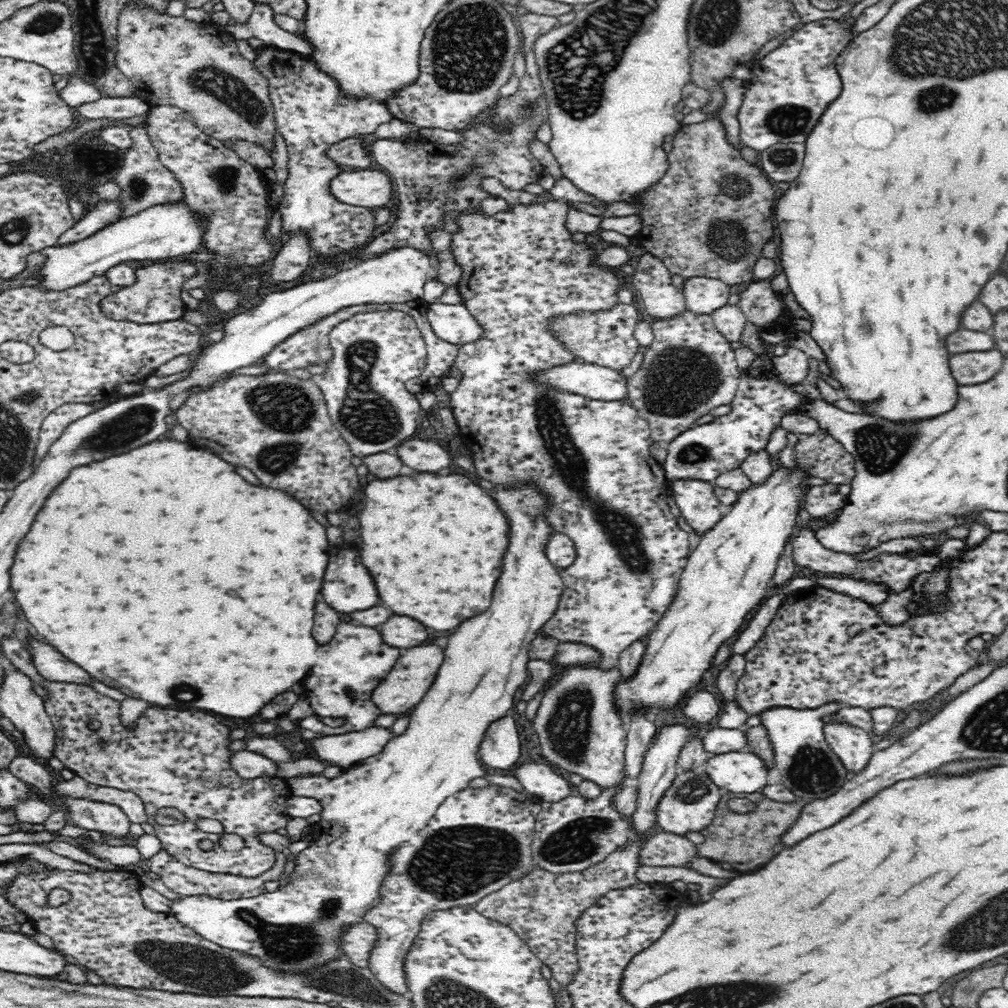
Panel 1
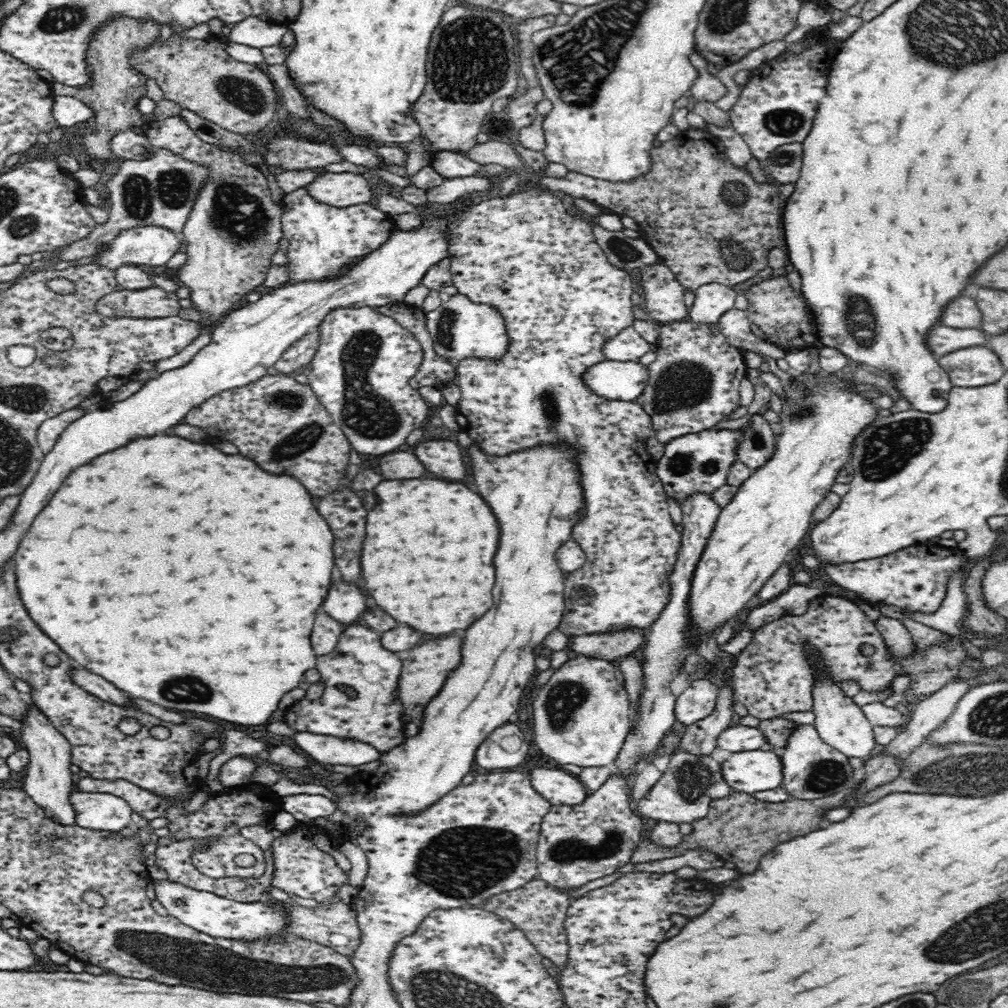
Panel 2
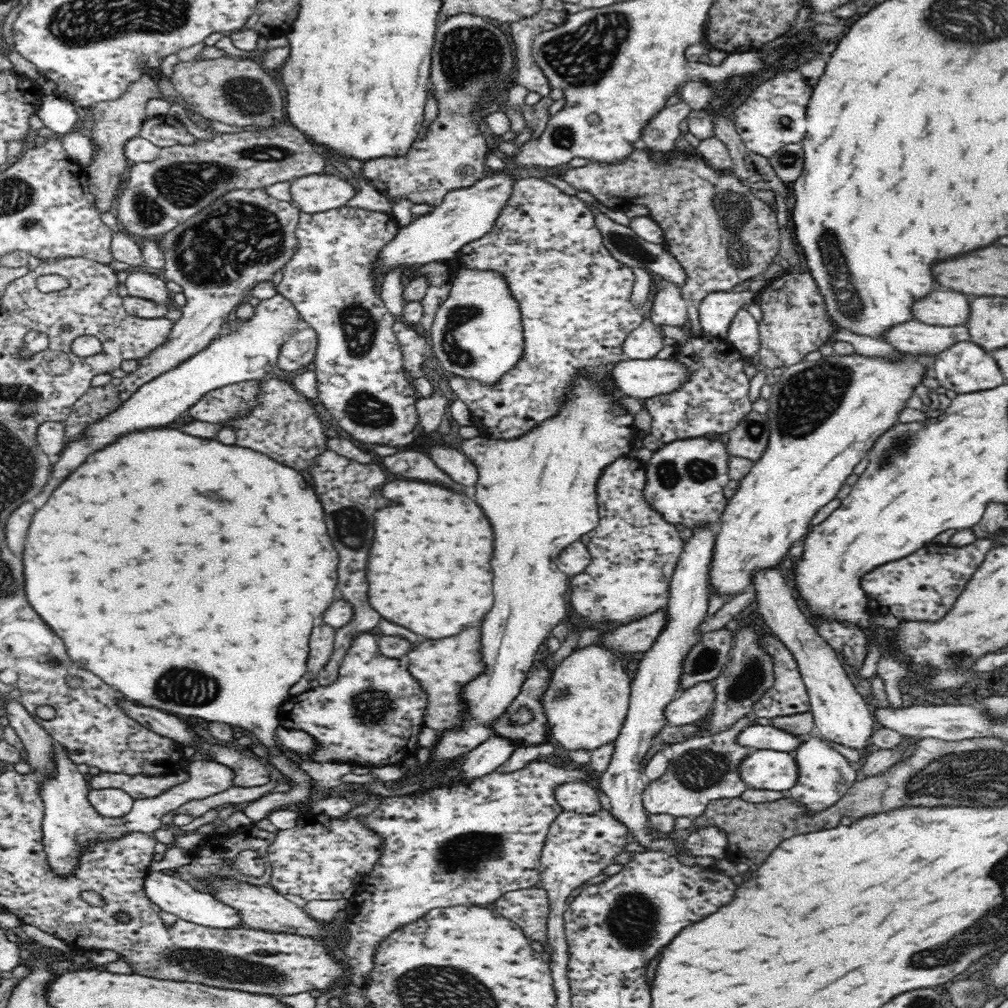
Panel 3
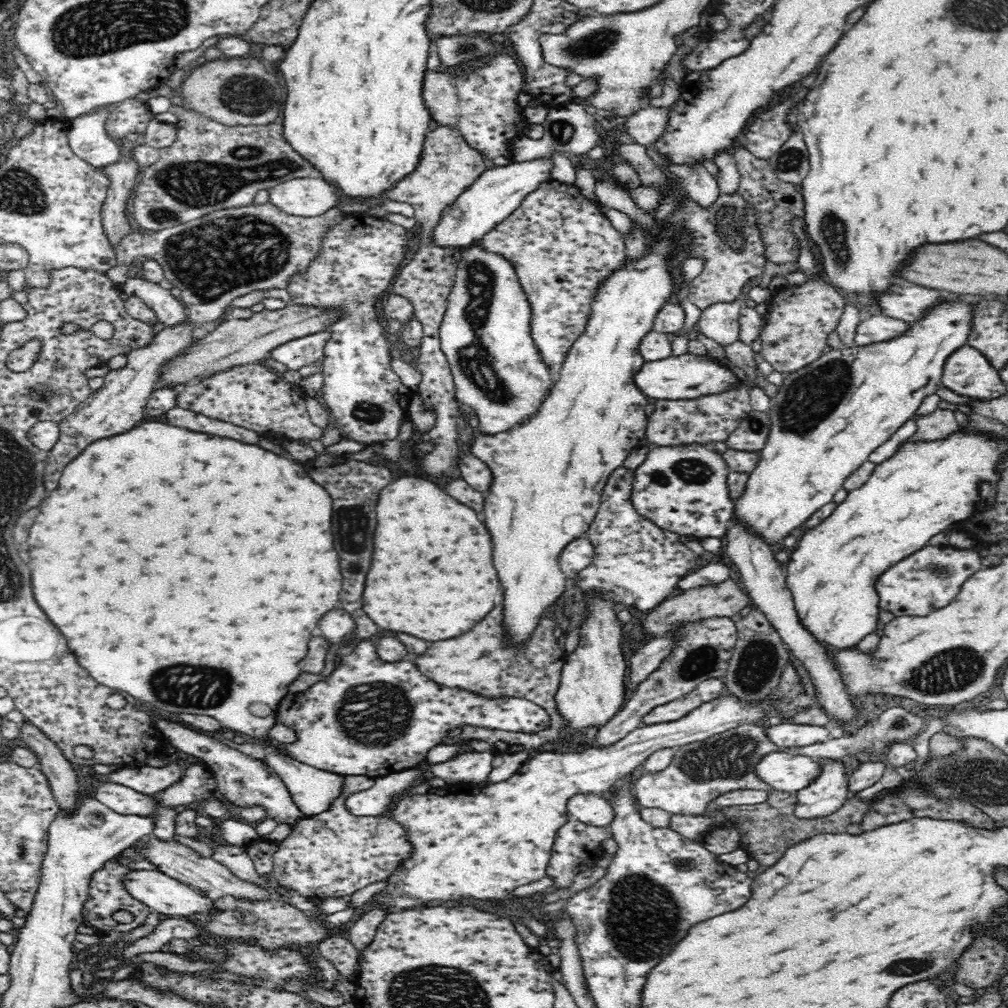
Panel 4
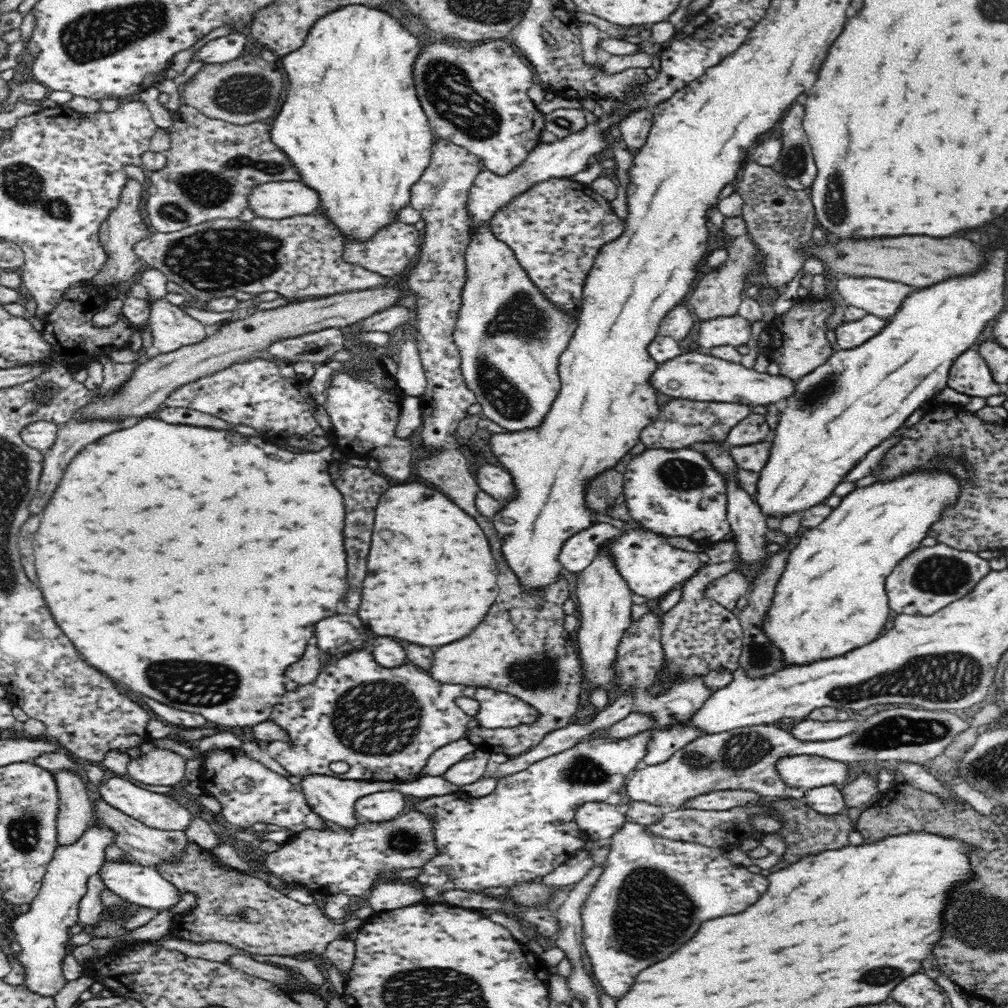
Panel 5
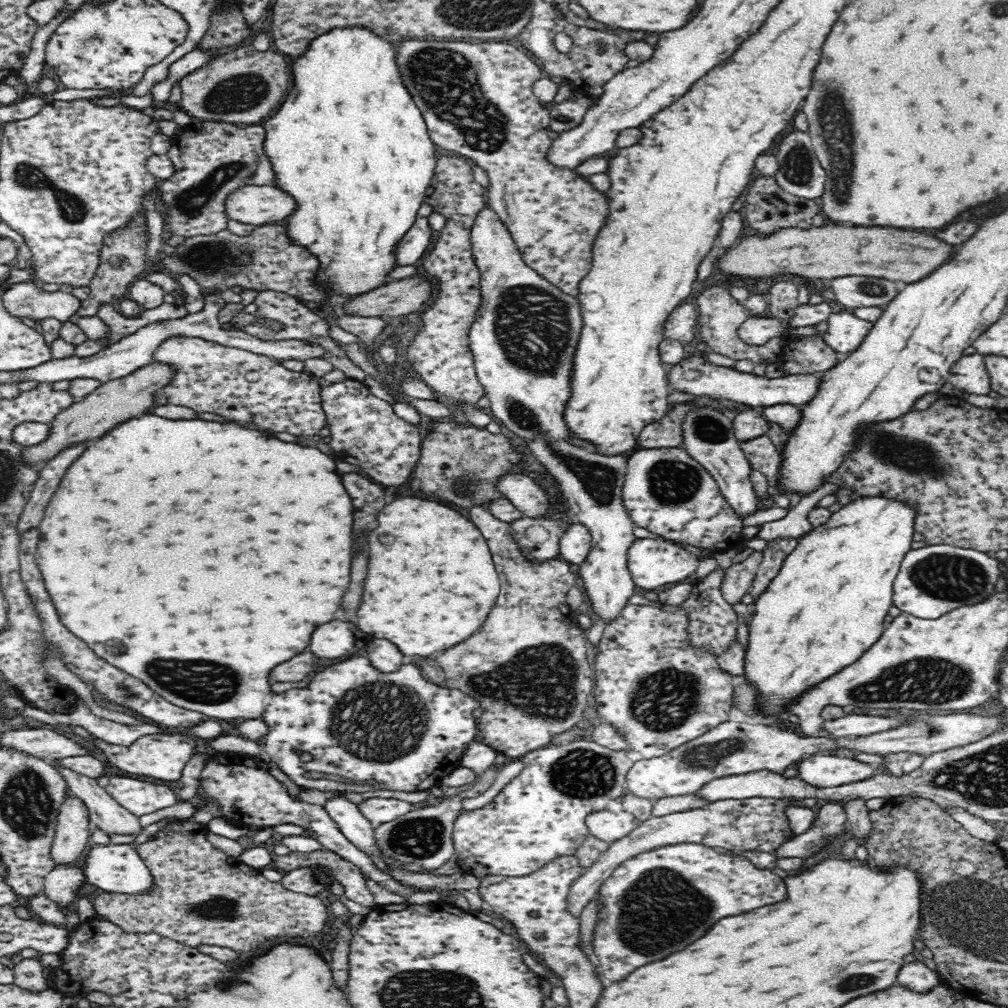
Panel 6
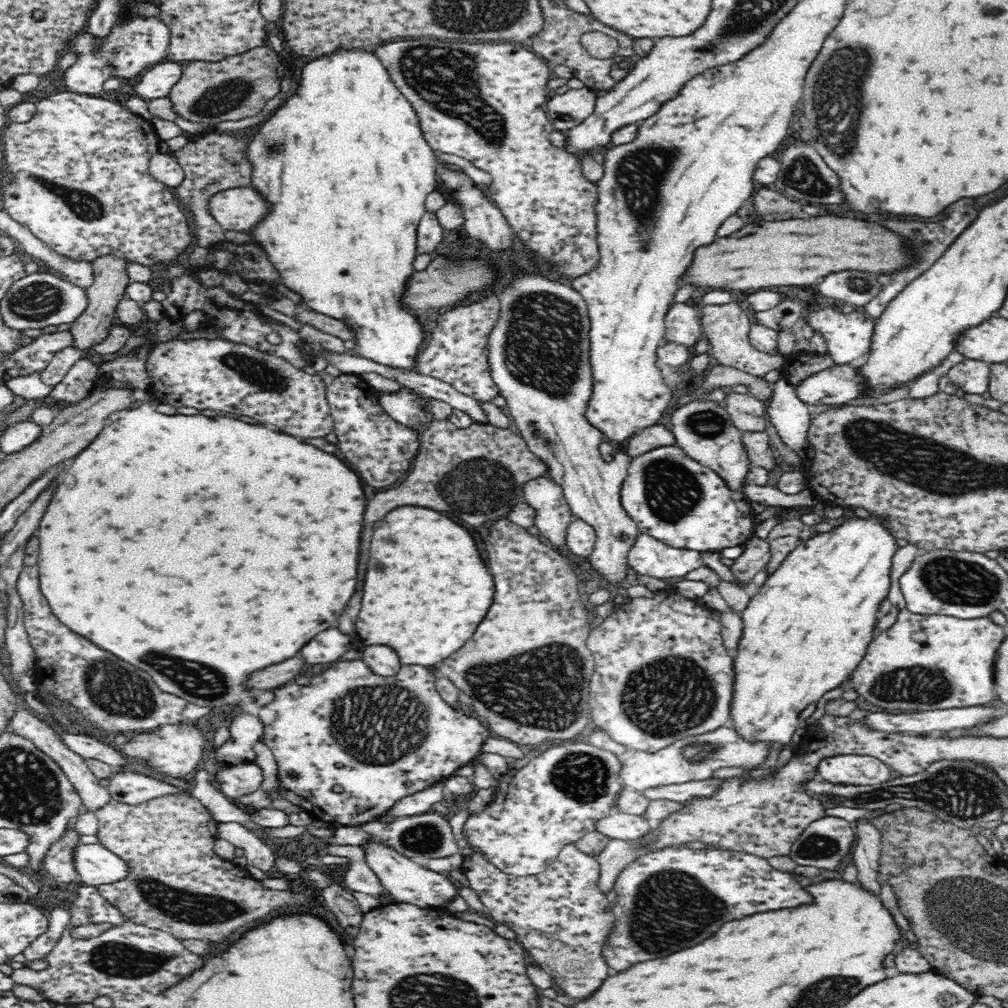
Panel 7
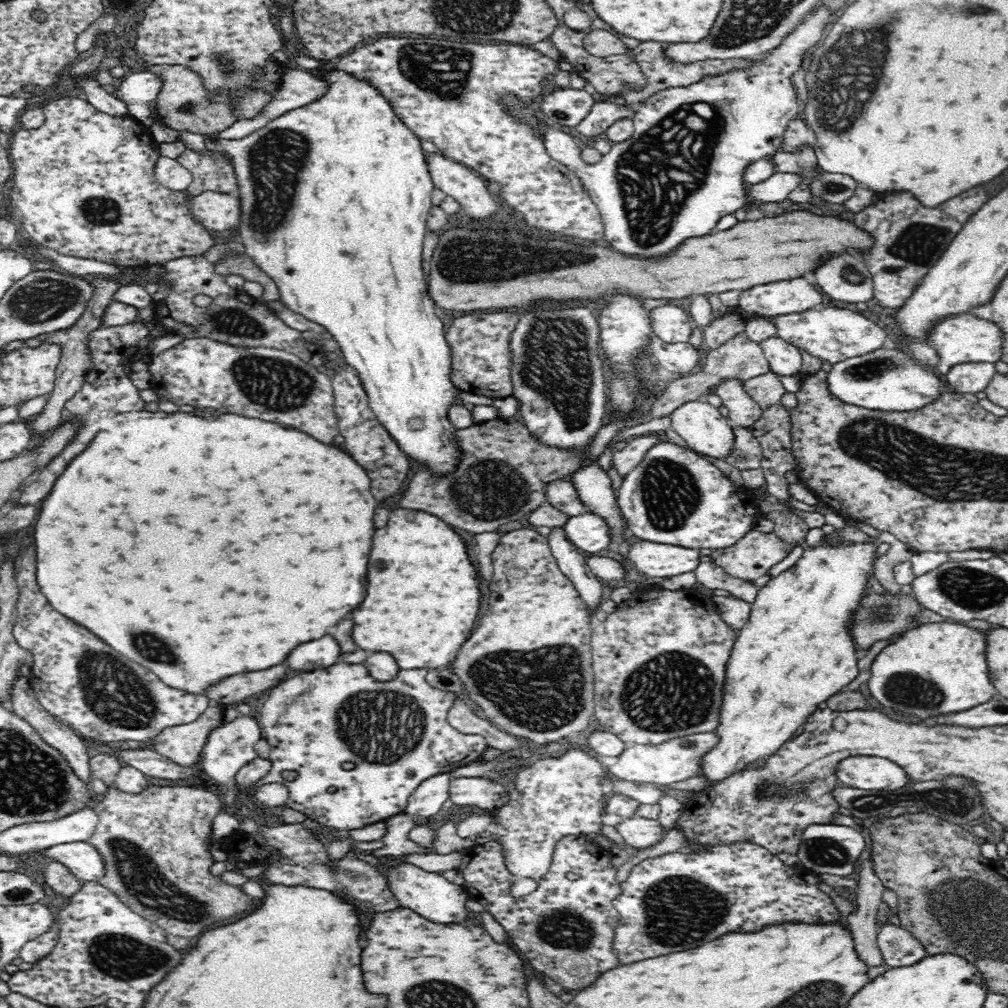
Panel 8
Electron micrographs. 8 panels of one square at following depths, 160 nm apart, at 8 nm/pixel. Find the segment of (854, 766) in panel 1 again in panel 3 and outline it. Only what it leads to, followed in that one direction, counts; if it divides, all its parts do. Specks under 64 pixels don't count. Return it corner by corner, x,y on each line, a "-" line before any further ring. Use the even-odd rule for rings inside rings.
778,566
759,568
752,575
756,613
762,624
794,656
802,682
807,686
810,697
810,712
814,715
814,724
819,732
832,742
860,750
870,743
873,733
872,712
869,704
858,694
854,684
848,679
846,670
838,660
832,645
811,624
801,603
794,596
795,591
786,584
786,578
780,574

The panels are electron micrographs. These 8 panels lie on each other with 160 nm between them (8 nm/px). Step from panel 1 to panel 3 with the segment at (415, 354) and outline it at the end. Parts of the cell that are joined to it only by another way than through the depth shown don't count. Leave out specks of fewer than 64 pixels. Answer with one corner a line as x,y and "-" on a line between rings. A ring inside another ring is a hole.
344,206
318,214
304,214
300,212
300,224
298,224
296,230
300,250
298,250
297,254
294,254
294,258
292,258
289,264
282,270
282,280
276,286
276,289
278,293
282,294
284,298
287,298
295,306
303,322
306,322
309,328
317,332
318,344
313,360
315,366
314,372
316,373
316,377
318,377
317,400
322,402
327,412
334,418
336,424
338,424
350,438
354,438
354,440
358,440
358,442
377,444
377,446
403,447
414,440
414,428
416,428
416,424
418,424
419,421
415,403
419,399
419,396
403,366
402,353
398,348
397,340
392,330
397,318
386,309
384,302
380,298
379,288
382,270
378,266
378,258
380,258
380,254
382,254
382,248
384,248
388,242
394,241
398,230
399,227
397,226
395,217
390,214
384,214
383,212
366,212
365,210
356,210
355,208
346,208

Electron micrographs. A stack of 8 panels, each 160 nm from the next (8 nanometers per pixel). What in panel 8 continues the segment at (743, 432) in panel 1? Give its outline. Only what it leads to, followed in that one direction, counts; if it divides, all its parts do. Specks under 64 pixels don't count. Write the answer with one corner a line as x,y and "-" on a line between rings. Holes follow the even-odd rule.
660,440
643,456
642,462
623,478
616,491
616,501
628,534
640,541
657,542
690,549
711,551
734,546
755,528
759,518
758,501
746,489
733,483
726,474
694,450
682,448
668,440

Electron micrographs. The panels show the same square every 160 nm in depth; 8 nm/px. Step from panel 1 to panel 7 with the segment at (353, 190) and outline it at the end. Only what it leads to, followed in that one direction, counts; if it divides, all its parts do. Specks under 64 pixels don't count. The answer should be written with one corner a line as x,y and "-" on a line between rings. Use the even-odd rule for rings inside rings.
252,187
232,188
208,198
210,216
224,230
249,231
263,217
267,205

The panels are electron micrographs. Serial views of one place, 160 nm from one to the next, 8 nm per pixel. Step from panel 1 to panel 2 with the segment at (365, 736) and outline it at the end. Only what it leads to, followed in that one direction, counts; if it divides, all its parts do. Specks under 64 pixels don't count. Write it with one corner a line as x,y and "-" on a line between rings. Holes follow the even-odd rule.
296,732
291,736
292,744
323,764
334,766
360,766
378,761
381,753
372,746
356,740
342,740
333,736

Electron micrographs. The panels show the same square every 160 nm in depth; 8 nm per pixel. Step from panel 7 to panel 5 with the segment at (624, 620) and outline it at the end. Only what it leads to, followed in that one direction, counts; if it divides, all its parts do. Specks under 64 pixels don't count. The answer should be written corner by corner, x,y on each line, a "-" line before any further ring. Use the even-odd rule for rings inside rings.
644,609
634,610
611,662
609,695
611,699
618,699
629,693
633,712
651,720
642,758
647,765
666,762
676,751
704,734
701,726
694,725
693,718
716,691
706,682
704,675
676,674
673,670
666,670
669,666
666,660
660,616

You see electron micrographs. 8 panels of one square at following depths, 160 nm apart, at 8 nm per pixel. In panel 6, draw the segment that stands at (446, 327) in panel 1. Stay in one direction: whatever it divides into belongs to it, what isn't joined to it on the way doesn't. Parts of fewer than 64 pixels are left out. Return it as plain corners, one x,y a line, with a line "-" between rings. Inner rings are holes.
486,206
476,213
470,236
471,249
481,274
482,289
481,312
470,330
470,349
474,353
476,375
486,387
492,416
527,442
528,450
536,462
542,464
542,468
558,484
569,514
589,529
592,547
587,560
579,564
579,574
583,581
580,586
584,595
588,596
595,616
608,624
629,604
628,600
636,587
628,568
629,549
636,540
635,523
623,505
622,498
628,461
572,444
577,434
570,429
565,419
566,408
573,397
574,356
584,326
580,301
577,295
566,293
525,263
506,223
490,207

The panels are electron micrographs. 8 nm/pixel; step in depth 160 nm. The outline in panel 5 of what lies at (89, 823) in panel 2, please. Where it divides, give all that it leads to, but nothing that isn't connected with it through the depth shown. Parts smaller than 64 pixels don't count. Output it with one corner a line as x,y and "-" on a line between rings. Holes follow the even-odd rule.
112,777
106,780
104,784
98,785
96,790
106,803
151,828
184,831
193,817
189,810
175,799
169,798
165,794
160,794
160,792
147,790
146,787
142,788
123,777

